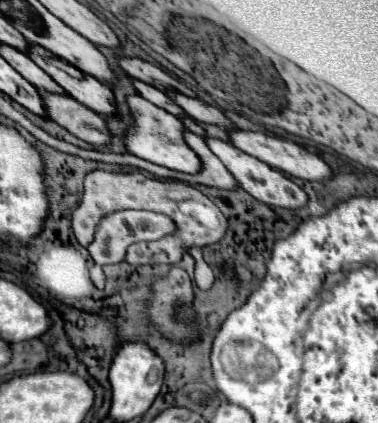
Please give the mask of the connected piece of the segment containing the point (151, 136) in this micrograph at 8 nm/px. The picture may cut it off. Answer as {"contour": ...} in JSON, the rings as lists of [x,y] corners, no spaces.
{"contour":[[[134,95],[134,97],[128,97],[128,105],[130,107],[136,107],[138,115],[136,115],[136,127],[128,131],[128,137],[126,137],[126,145],[128,149],[150,161],[150,163],[156,163],[156,165],[162,165],[162,167],[168,167],[168,169],[174,169],[174,171],[182,171],[182,173],[198,173],[202,171],[202,159],[190,149],[190,145],[186,143],[184,139],[184,133],[188,131],[186,125],[172,113],[156,107],[154,103],[142,99],[140,95]]]}

